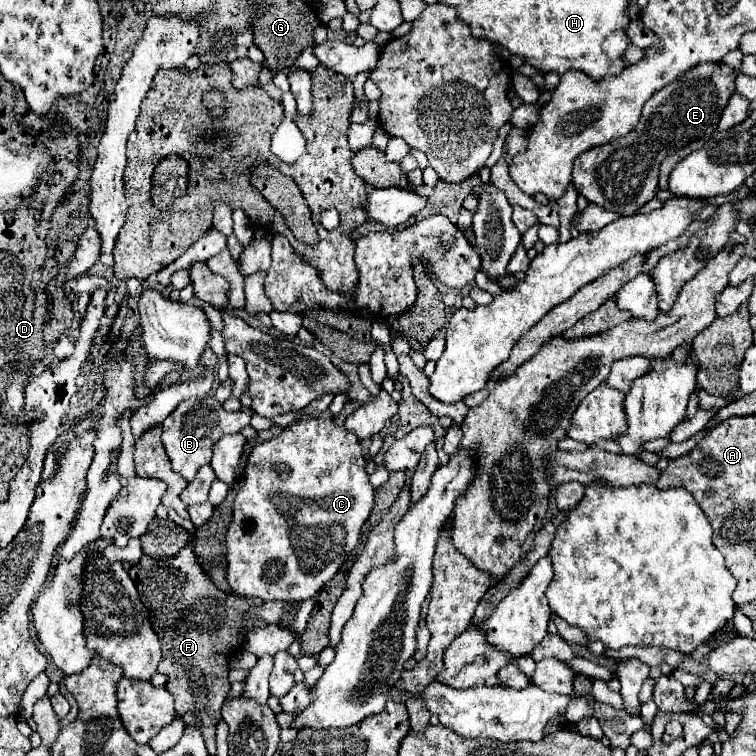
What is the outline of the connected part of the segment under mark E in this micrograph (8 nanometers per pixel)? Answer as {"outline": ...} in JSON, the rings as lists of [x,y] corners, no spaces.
{"outline":[[[699,63],[673,83],[659,89],[645,105],[637,127],[625,137],[581,153],[573,165],[573,187],[589,203],[619,215],[635,215],[657,195],[661,161],[685,147],[695,137],[709,139],[719,123],[721,111],[735,93],[737,71],[725,63]]]}

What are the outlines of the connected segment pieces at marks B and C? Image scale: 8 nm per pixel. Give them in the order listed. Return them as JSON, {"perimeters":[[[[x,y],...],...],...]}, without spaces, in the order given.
{"perimeters":[[[[201,397],[201,399],[187,399],[183,401],[165,421],[163,421],[163,433],[161,441],[165,445],[165,451],[171,459],[173,471],[183,475],[187,481],[195,479],[199,467],[209,465],[213,445],[219,441],[219,437],[229,435],[229,433],[239,433],[243,427],[249,425],[249,415],[243,411],[229,413],[221,407],[221,403],[213,397]]],[[[329,411],[301,417],[277,437],[259,443],[247,459],[243,485],[235,497],[233,519],[225,537],[227,583],[233,593],[263,601],[305,601],[315,597],[357,547],[361,527],[373,509],[375,489],[369,483],[365,465],[361,441],[353,431],[337,427]]]]}

